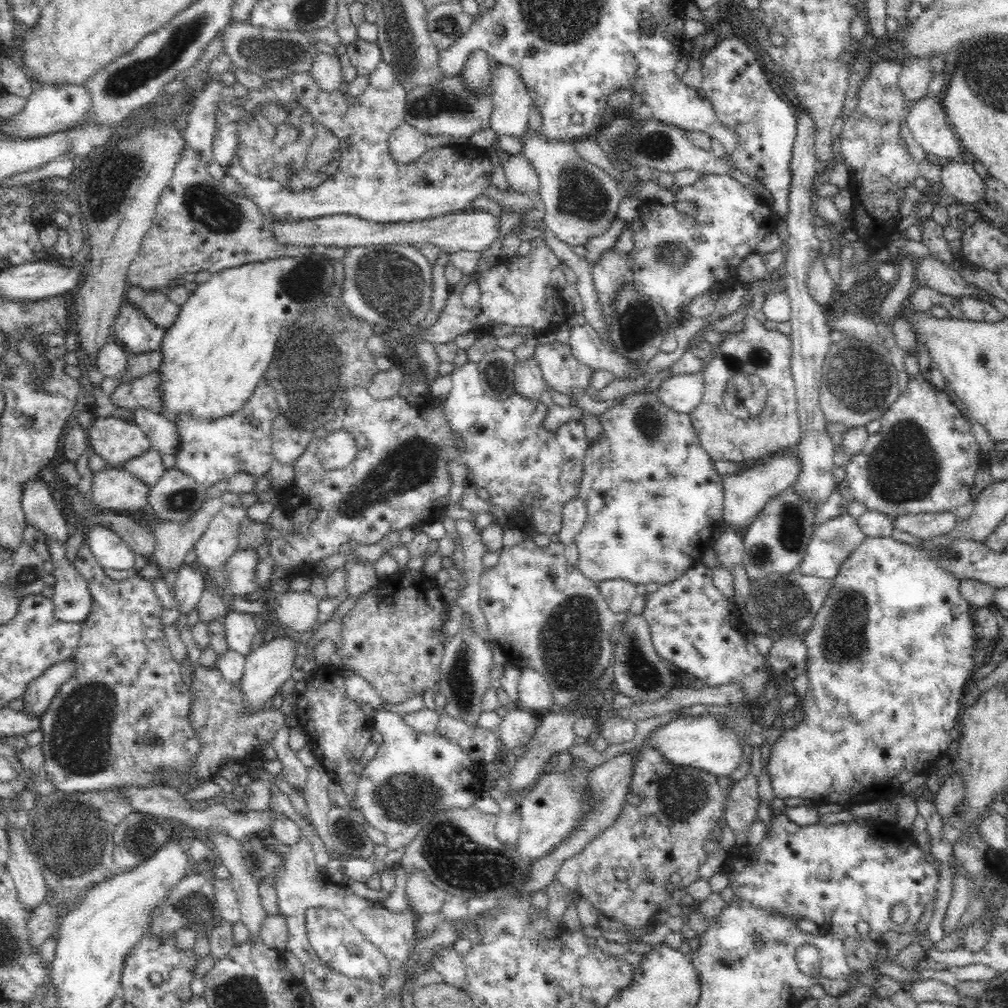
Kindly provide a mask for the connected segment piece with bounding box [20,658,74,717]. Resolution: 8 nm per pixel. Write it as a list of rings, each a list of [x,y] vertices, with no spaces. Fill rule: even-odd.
[[[74,658],[63,660],[32,680],[22,694],[23,708],[20,711],[24,711],[28,717],[40,717],[58,692],[58,686],[73,670]]]

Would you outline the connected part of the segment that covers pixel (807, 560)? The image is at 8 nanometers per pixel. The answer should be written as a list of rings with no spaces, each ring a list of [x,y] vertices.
[[[843,513],[817,524],[809,542],[806,554],[800,561],[798,570],[806,576],[834,579],[840,565],[858,548],[868,536],[862,532],[856,518],[849,513]]]

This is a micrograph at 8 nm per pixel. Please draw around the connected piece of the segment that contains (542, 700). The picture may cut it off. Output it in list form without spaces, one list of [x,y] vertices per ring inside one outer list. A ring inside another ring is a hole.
[[[522,668],[519,676],[519,703],[516,708],[538,715],[551,710],[553,696],[548,681],[533,668]]]

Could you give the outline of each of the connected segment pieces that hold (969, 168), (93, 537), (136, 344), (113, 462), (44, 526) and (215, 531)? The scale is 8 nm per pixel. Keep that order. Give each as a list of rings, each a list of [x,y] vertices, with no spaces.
[[[950,159],[946,165],[942,165],[939,177],[939,185],[958,200],[977,204],[982,199],[984,181],[974,171],[974,164]]]
[[[96,525],[89,530],[87,549],[91,550],[103,568],[134,569],[135,552],[110,528]]]
[[[125,301],[113,324],[115,342],[129,354],[146,353],[160,348],[166,329],[154,324],[137,306]]]
[[[95,416],[86,431],[94,452],[111,468],[120,468],[126,460],[152,448],[146,433],[132,420]]]
[[[38,474],[22,488],[21,503],[25,520],[45,536],[66,543],[68,531],[66,521],[50,491],[50,486]]]
[[[225,504],[216,512],[203,535],[195,543],[195,563],[204,569],[220,571],[226,561],[239,549],[239,528],[244,516],[244,507]]]

